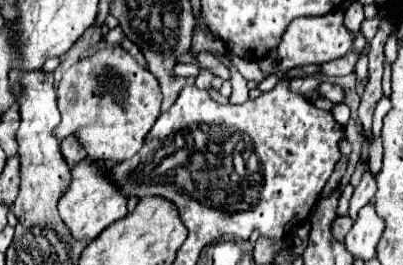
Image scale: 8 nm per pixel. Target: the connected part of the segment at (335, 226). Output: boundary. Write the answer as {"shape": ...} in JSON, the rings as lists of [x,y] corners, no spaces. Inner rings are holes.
{"shape":[[[336,217],[336,221],[332,223],[332,233],[334,233],[334,237],[342,243],[344,241],[344,237],[346,237],[346,233],[350,231],[350,227],[352,227],[352,219],[350,217]]]}

